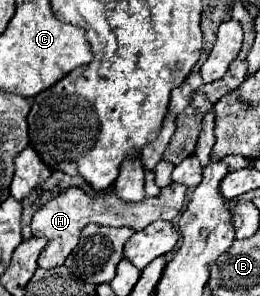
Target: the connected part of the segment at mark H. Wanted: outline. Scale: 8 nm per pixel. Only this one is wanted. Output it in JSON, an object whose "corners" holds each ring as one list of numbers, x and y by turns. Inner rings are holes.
{"corners":[[171,183,171,185,163,187,157,197,145,197,139,203,127,203,127,201,119,199,115,195,113,187,109,187,105,193,99,193,99,195,87,195,85,191,79,191,79,187,69,187,67,191,63,191,63,195,57,195,55,199,47,201,33,215,33,221,31,221,33,235,47,239,45,249,39,255,39,267,53,269,57,265,63,265,67,255,79,243,81,229,87,223,99,223,99,225,111,225,111,227,123,227,125,225,125,227,139,231,157,219,173,221,183,211,185,197,187,197,187,187,179,185,179,183]]}

